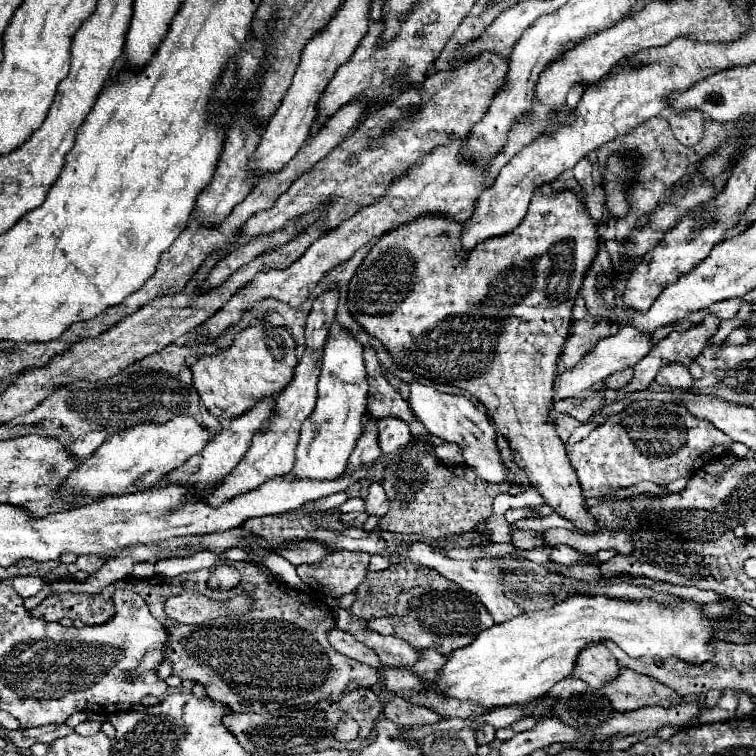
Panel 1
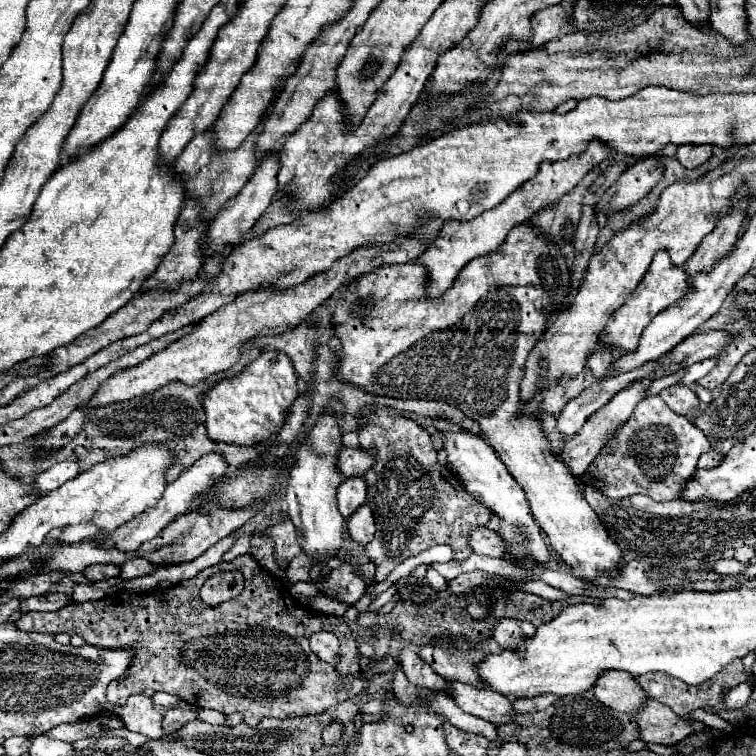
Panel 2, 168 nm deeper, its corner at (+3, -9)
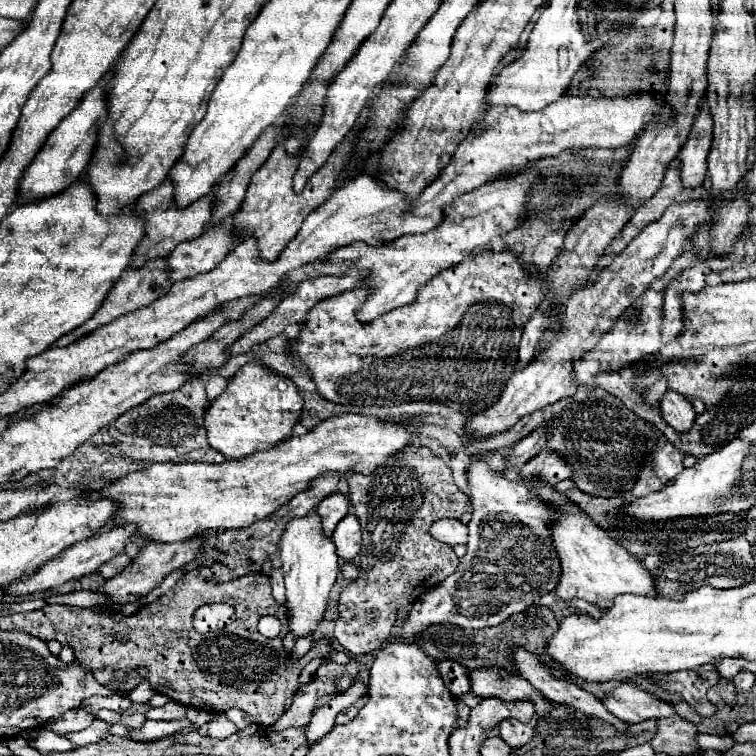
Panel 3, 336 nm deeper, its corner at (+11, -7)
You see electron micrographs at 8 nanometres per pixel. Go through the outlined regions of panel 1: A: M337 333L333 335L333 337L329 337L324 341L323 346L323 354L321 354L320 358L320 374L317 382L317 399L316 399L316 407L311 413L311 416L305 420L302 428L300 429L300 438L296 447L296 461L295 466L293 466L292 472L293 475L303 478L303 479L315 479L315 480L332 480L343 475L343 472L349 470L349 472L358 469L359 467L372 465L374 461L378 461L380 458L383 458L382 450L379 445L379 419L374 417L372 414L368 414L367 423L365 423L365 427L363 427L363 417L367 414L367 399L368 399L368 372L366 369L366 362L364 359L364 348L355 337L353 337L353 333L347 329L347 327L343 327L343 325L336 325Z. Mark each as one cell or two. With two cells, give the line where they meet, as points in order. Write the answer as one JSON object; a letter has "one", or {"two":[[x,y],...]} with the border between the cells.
{"A":{"two":[[363,427],[347,458],[346,469]]}}

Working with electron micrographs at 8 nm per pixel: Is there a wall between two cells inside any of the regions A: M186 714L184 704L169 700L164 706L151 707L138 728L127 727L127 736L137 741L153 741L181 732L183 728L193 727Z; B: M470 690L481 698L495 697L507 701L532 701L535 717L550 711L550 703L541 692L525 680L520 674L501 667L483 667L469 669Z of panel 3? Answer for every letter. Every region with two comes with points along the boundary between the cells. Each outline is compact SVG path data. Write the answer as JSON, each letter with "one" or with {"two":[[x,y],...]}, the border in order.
{"A":{"two":[[146,717],[158,720],[172,720],[185,717]]},"B":"one"}

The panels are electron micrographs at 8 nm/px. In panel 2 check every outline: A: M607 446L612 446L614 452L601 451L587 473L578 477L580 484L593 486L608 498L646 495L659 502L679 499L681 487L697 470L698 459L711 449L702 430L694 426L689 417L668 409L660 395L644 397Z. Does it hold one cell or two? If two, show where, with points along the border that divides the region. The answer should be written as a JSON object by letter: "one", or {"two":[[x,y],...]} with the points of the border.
{"A":"one"}

